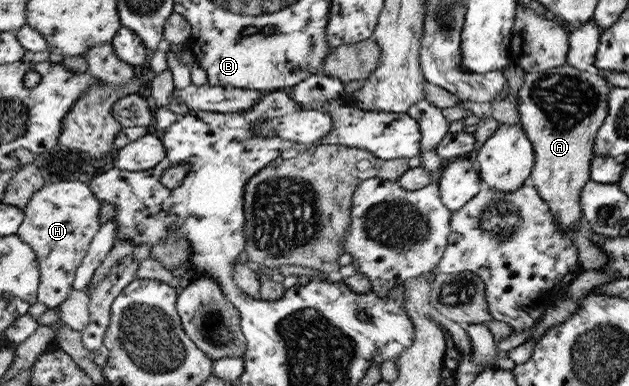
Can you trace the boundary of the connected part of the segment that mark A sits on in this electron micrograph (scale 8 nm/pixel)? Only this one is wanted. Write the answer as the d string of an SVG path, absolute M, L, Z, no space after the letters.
M567 63L553 69L525 73L521 89L516 98L520 114L520 125L534 145L535 167L529 182L539 188L539 194L547 200L554 220L559 221L564 231L572 235L573 225L583 215L581 190L590 181L591 162L594 158L595 138L609 111L608 99L612 87L594 70L580 71Z

